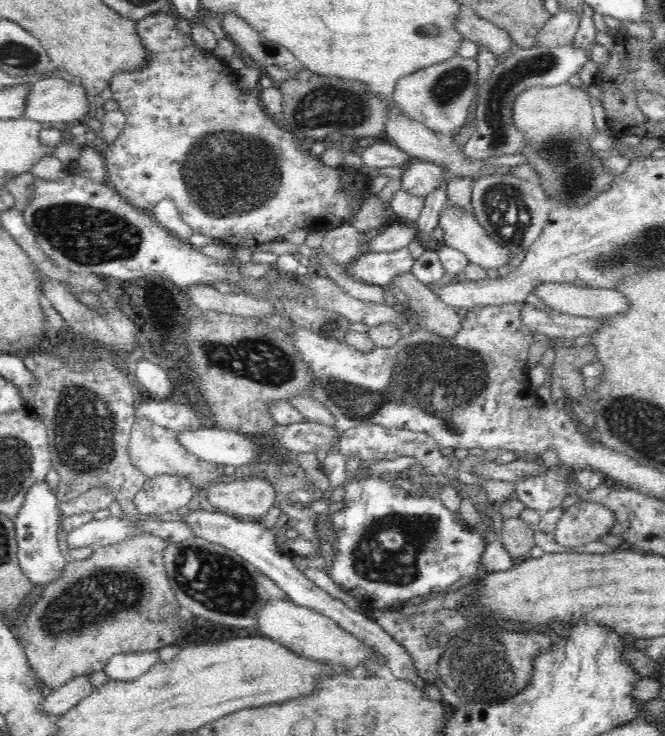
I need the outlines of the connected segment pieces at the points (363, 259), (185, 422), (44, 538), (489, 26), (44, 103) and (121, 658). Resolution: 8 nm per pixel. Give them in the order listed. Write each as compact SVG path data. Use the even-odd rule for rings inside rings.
M420 240L392 252L362 252L354 265L345 269L346 274L359 282L384 286L400 276L413 272L416 260L428 248Z
M154 399L142 402L137 407L137 417L148 417L154 423L164 428L173 430L174 432L182 432L182 430L200 430L200 428L208 427L200 418L200 414L194 412L192 406L184 404L182 400L157 401Z
M47 481L38 482L28 490L24 506L14 518L17 533L17 557L21 572L30 582L45 587L62 576L69 559L58 548L58 530L61 529L62 518L59 503Z
M469 11L460 14L460 20L456 22L456 27L464 35L464 38L484 44L496 58L508 56L508 54L512 54L514 48L518 47L508 31Z
M42 78L30 83L28 108L24 117L44 122L67 122L78 127L90 112L86 87L81 81L62 78Z
M159 651L118 653L110 658L103 669L108 680L130 681L146 674L155 664L160 663Z

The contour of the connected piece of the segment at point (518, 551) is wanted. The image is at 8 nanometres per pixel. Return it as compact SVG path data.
M521 518L503 519L500 538L505 550L517 561L527 559L535 546L534 527Z

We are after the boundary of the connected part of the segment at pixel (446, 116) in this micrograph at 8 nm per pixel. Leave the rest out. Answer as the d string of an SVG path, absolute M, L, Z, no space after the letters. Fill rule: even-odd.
M454 56L446 63L421 69L417 72L406 73L399 76L395 82L393 93L391 94L391 108L397 110L401 116L416 120L421 126L442 136L454 136L460 132L466 124L466 118L472 110L476 100L476 90L478 90L478 64L475 58L465 59L460 56Z

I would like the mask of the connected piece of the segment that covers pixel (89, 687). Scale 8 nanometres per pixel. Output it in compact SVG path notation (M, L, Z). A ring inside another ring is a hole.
M90 675L74 677L66 684L50 690L46 702L42 704L42 709L46 709L48 713L65 714L68 709L76 706L92 692L94 692L94 684L90 682Z

